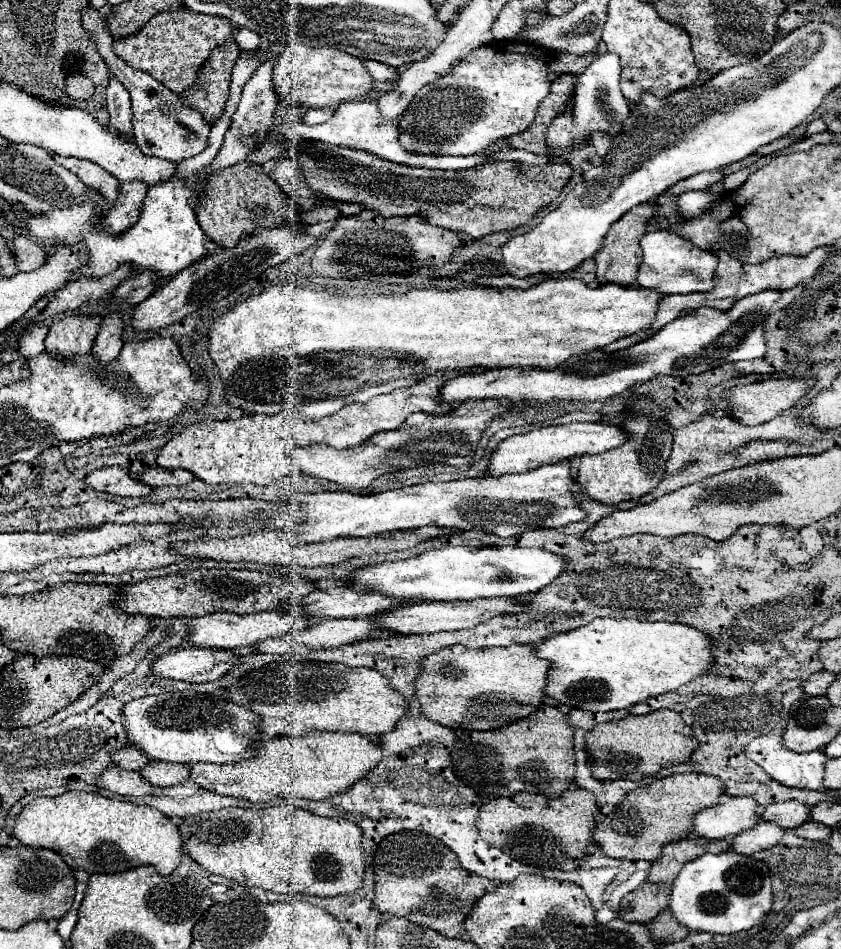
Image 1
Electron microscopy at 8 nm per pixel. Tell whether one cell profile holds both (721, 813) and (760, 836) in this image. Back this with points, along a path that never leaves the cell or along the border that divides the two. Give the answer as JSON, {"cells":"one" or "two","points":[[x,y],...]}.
{"cells":"two","points":[[730,839],[734,839],[736,836],[742,834],[742,832],[755,828],[762,820]]}

